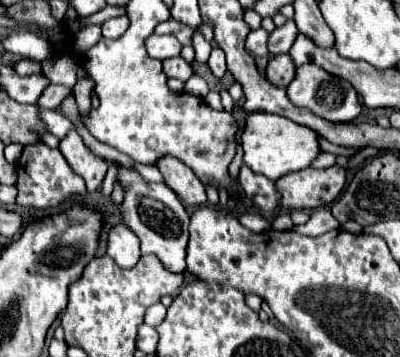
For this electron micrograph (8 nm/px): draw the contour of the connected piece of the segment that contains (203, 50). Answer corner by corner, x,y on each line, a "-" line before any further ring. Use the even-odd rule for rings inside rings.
195,30
193,48
195,48
195,60
201,62
201,64
207,64
207,58
209,58
209,52
211,52
211,44
199,34
199,30

